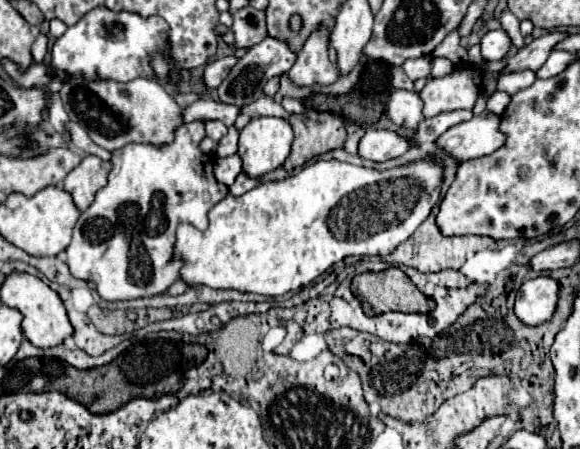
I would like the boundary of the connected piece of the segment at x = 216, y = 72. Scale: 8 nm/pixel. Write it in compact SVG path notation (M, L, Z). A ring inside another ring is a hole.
M225 56L225 58L217 58L213 62L207 64L205 68L205 74L203 74L203 82L207 88L217 88L225 78L227 78L227 72L239 62L237 56Z

